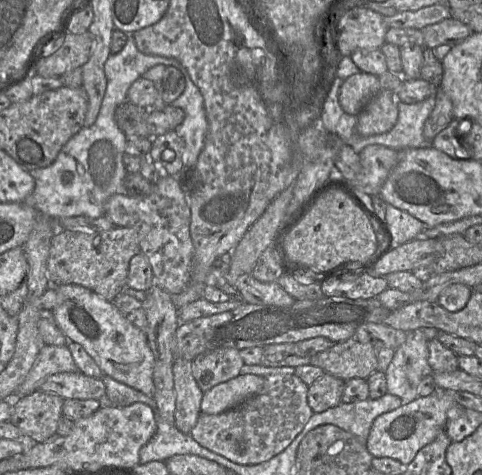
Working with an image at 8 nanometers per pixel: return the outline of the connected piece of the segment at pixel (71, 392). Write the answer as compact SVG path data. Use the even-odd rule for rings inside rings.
M80 371L62 372L49 376L39 387L40 391L54 393L64 400L103 400L106 388L101 378L86 376Z

